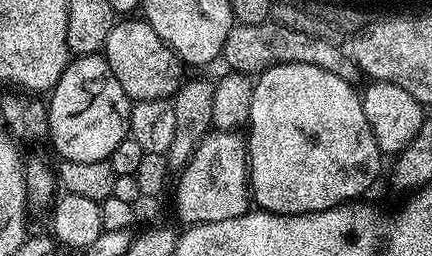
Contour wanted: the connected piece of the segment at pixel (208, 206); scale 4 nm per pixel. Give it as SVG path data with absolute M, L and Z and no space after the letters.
M211 131L198 143L185 168L177 173L174 208L183 225L224 222L224 218L236 218L251 211L250 156L246 153L246 140L240 137L238 132Z

